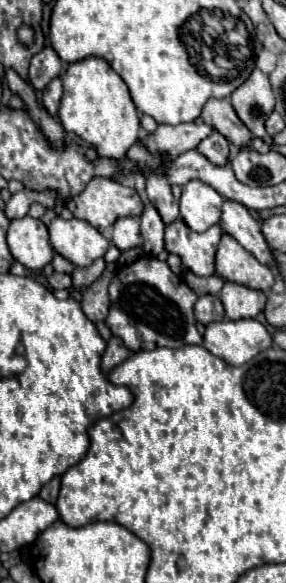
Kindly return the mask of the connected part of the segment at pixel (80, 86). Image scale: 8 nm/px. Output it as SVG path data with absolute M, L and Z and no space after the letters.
M86 57L68 65L66 73L62 75L62 83L64 97L58 117L64 131L80 137L84 145L96 147L100 157L124 161L130 145L138 141L140 121L122 77L102 57Z

